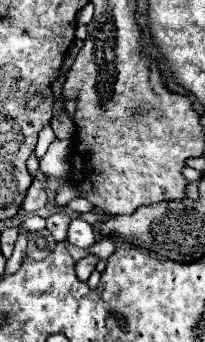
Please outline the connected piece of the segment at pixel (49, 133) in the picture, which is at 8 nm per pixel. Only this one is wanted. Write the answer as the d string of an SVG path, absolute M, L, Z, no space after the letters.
M46 124L46 126L40 130L40 134L38 134L38 144L36 144L36 150L34 150L36 156L42 158L42 156L46 154L46 150L48 150L48 146L50 146L54 140L56 140L54 130L52 130L50 124Z

